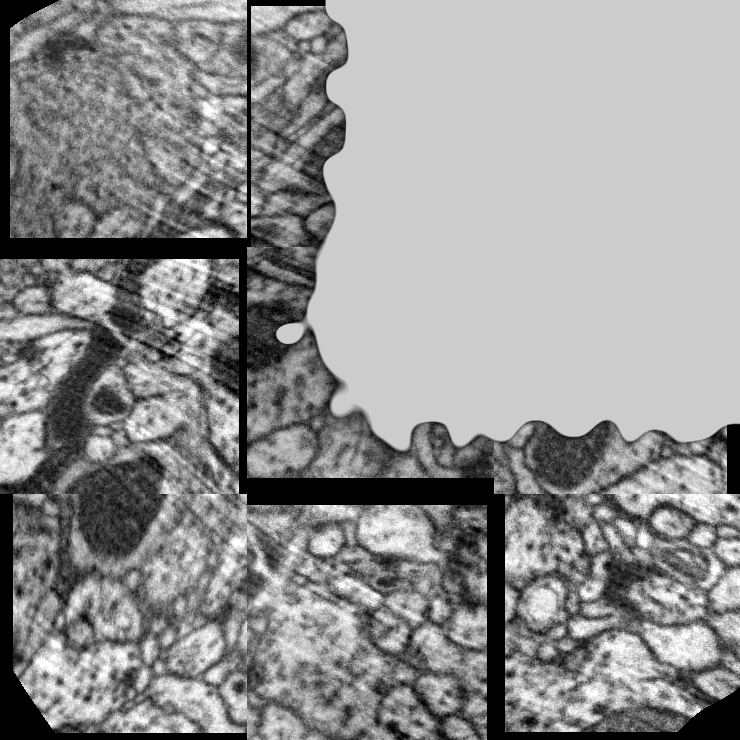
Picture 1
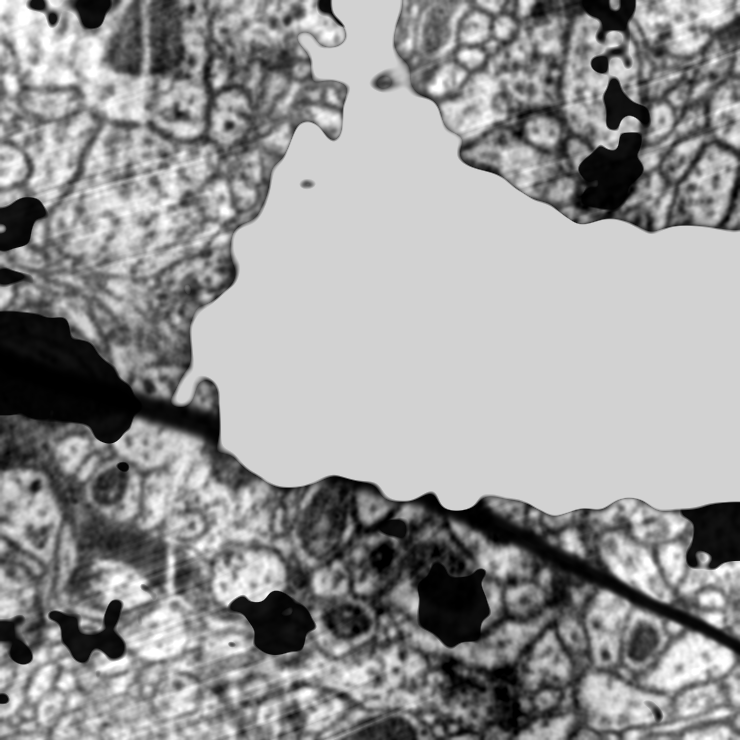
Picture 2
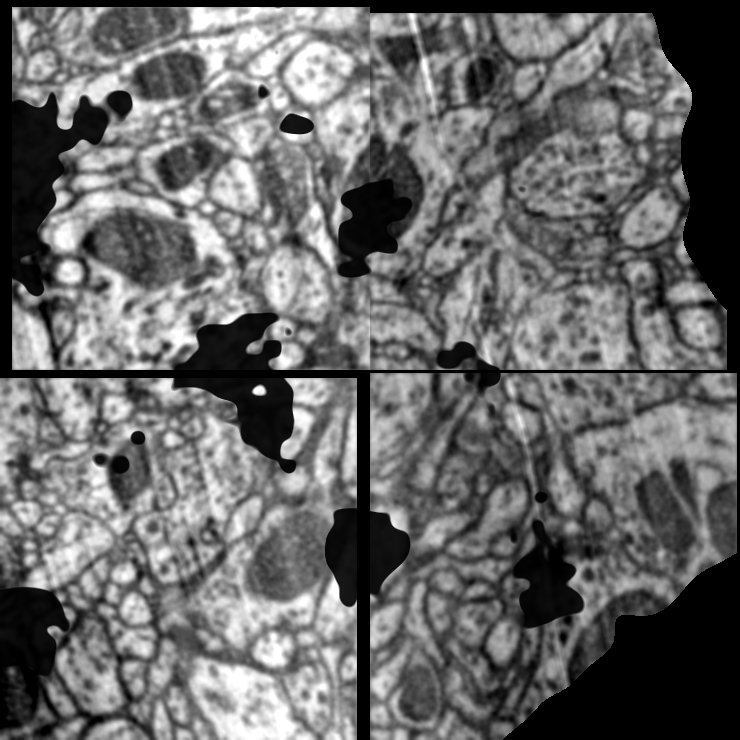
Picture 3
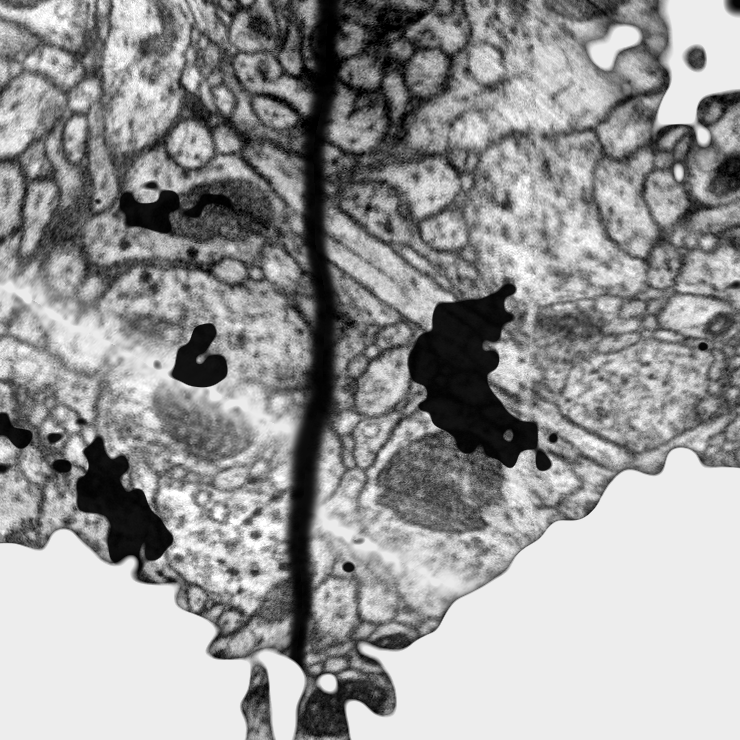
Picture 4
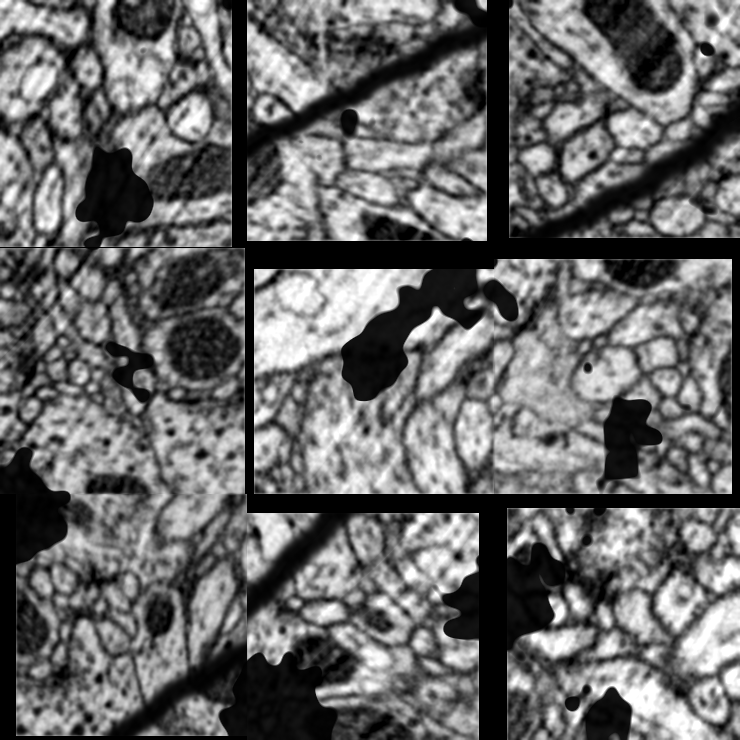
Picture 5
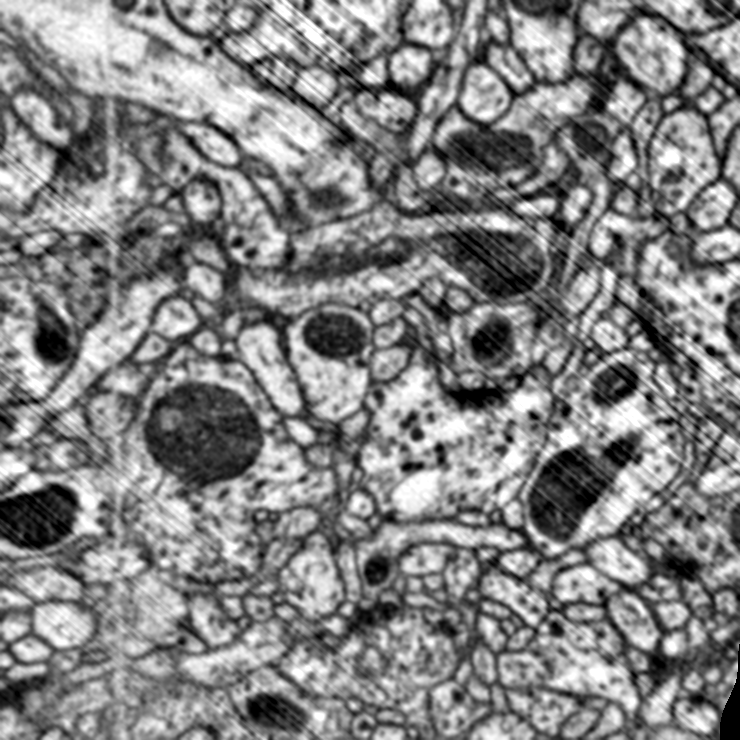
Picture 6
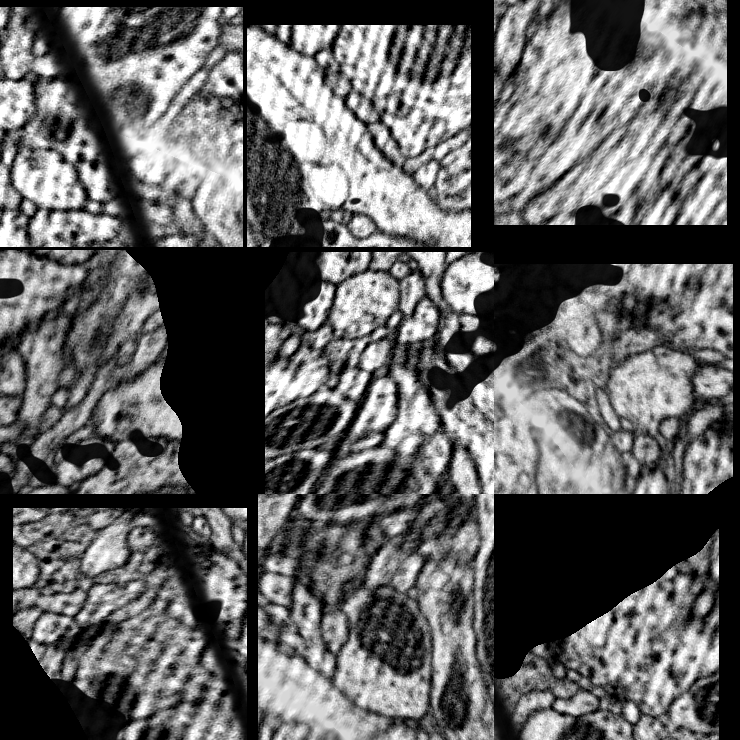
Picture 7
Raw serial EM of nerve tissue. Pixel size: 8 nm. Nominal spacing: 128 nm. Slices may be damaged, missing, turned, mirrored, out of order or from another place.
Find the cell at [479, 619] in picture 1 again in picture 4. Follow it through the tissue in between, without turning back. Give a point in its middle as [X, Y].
[357, 121]

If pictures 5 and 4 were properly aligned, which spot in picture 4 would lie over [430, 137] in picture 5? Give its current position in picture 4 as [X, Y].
[646, 452]

